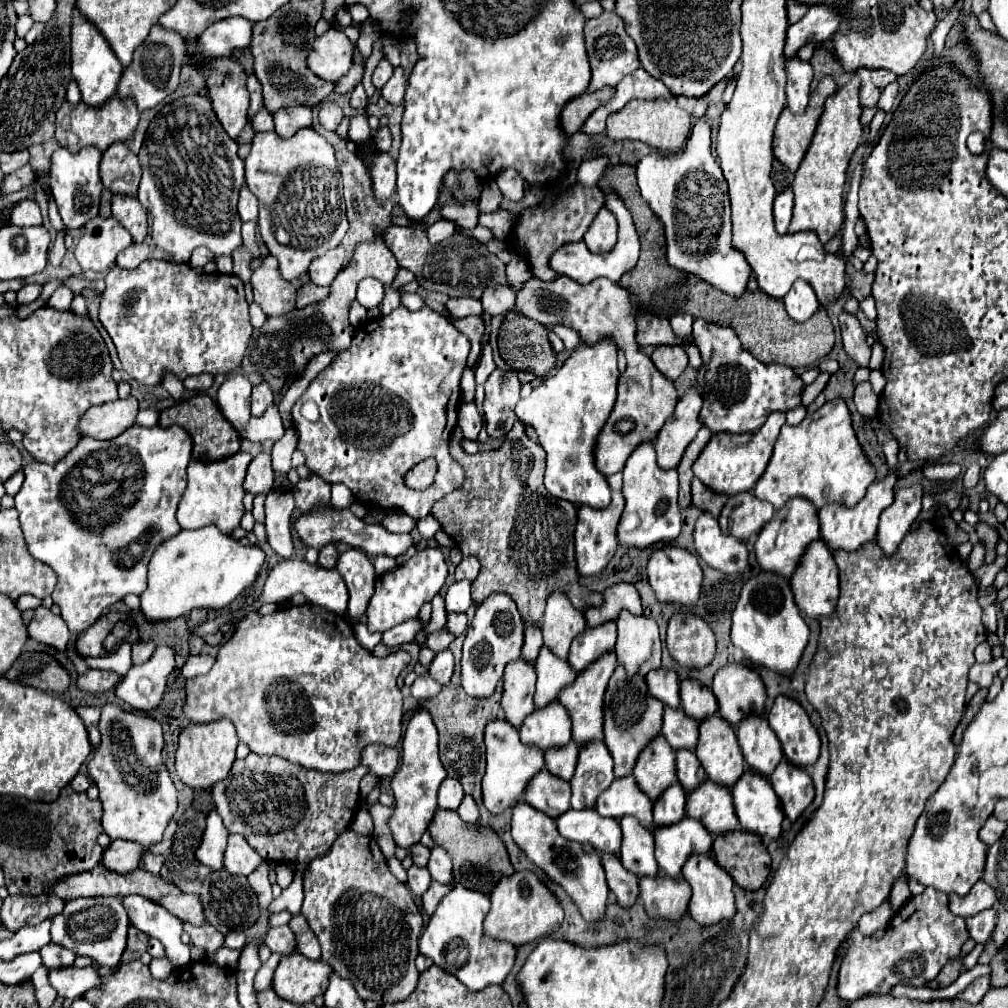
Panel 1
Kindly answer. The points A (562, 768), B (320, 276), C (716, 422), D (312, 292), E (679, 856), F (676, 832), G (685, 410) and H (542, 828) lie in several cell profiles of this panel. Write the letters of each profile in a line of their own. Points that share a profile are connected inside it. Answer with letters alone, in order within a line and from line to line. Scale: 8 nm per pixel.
A
B
C
D
E F
G
H

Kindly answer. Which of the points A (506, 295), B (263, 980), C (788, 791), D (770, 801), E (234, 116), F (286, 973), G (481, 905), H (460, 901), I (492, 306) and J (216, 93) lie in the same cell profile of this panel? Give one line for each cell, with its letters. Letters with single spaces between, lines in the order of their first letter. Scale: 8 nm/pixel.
A I
B
C
D
E J
F
G H

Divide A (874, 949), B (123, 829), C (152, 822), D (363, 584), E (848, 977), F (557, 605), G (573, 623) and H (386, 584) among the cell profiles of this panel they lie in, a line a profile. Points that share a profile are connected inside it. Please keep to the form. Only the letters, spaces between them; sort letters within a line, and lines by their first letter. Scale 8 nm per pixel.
A E
B C
D
F G
H

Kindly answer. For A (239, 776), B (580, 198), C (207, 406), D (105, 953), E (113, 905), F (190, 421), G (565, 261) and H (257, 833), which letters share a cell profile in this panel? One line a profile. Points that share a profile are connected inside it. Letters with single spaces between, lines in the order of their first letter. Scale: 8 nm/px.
A H
B
C F
D E
G

